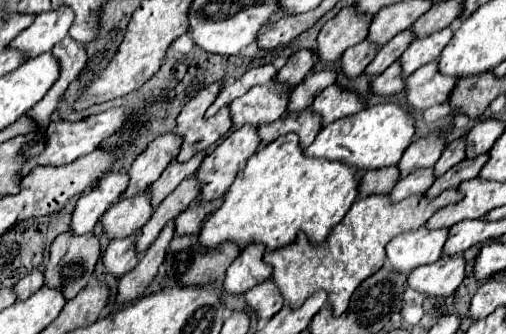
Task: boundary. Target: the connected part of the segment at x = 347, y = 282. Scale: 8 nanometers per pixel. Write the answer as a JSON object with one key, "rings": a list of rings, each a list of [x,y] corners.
{"rings":[[[446,189],[432,201],[426,199],[426,195],[410,195],[398,203],[394,203],[390,195],[366,195],[350,207],[340,225],[332,227],[332,233],[328,233],[328,241],[324,241],[324,245],[308,245],[308,237],[296,237],[288,249],[276,249],[276,253],[266,251],[264,263],[274,267],[272,279],[280,287],[280,293],[290,307],[300,307],[314,291],[324,289],[334,315],[340,315],[348,309],[356,287],[384,265],[384,247],[390,239],[426,225],[426,221],[438,209],[456,201],[460,201],[458,189]]]}

